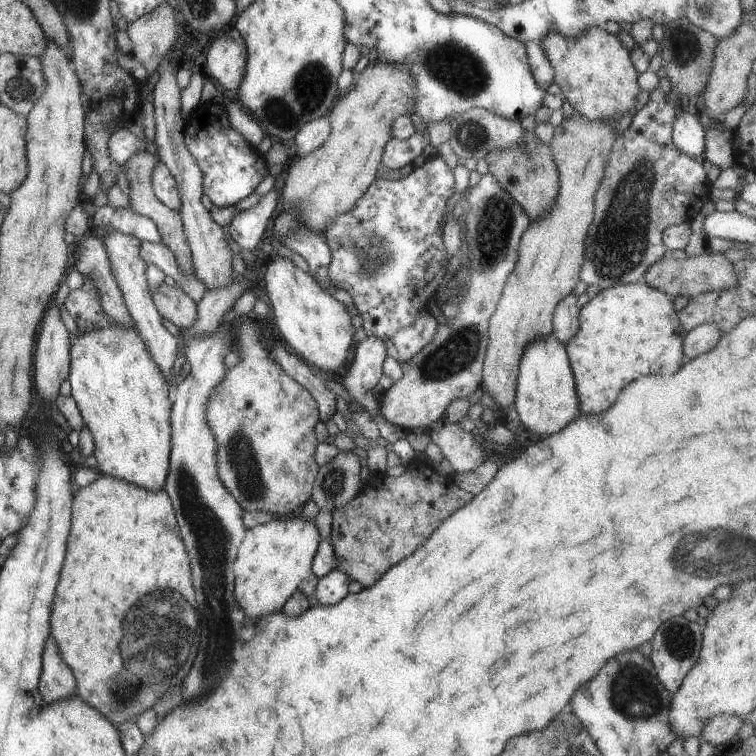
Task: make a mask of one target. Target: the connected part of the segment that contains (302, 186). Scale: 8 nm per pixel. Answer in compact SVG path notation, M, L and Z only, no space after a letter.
M380 58L357 75L356 82L328 113L331 129L326 142L290 164L280 192L279 211L298 206L298 222L324 235L338 214L344 214L370 188L381 167L384 147L392 138L392 122L414 113L414 78L406 66L390 66Z

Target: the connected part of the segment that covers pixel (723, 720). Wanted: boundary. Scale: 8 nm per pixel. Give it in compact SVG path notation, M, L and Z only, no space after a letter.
M716 715L706 722L700 738L713 747L720 745L728 747L732 745L733 739L738 735L738 730L742 726L742 718L739 716Z

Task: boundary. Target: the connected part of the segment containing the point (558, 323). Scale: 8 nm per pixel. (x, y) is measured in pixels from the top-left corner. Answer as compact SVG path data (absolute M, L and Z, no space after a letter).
M570 293L558 302L553 314L551 332L558 338L558 342L566 345L566 342L570 342L570 338L578 332L580 311L576 294Z

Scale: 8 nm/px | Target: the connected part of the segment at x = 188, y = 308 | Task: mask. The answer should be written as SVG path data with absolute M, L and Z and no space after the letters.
M164 283L150 290L150 296L162 318L167 318L178 328L190 328L198 318L197 302L180 288Z

